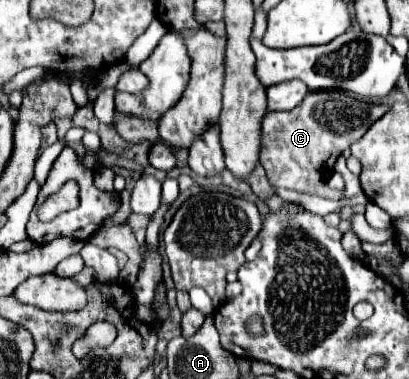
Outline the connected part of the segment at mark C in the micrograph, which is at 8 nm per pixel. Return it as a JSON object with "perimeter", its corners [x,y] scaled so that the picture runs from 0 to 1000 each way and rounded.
{"perimeter":[[[756,243],[731,280],[707,296],[653,296],[643,306],[643,401],[638,438],[677,496],[721,507],[795,512],[795,475],[814,459],[824,417],[873,375],[951,280],[878,269],[839,243]]]}

